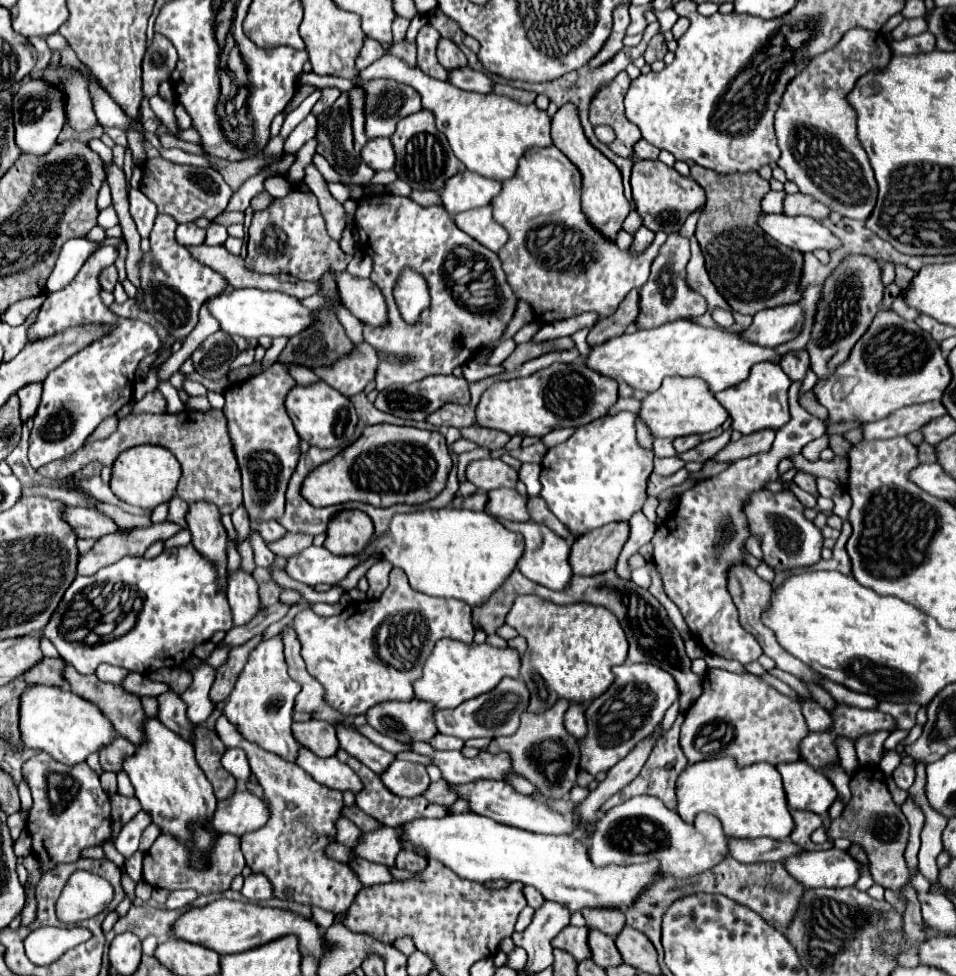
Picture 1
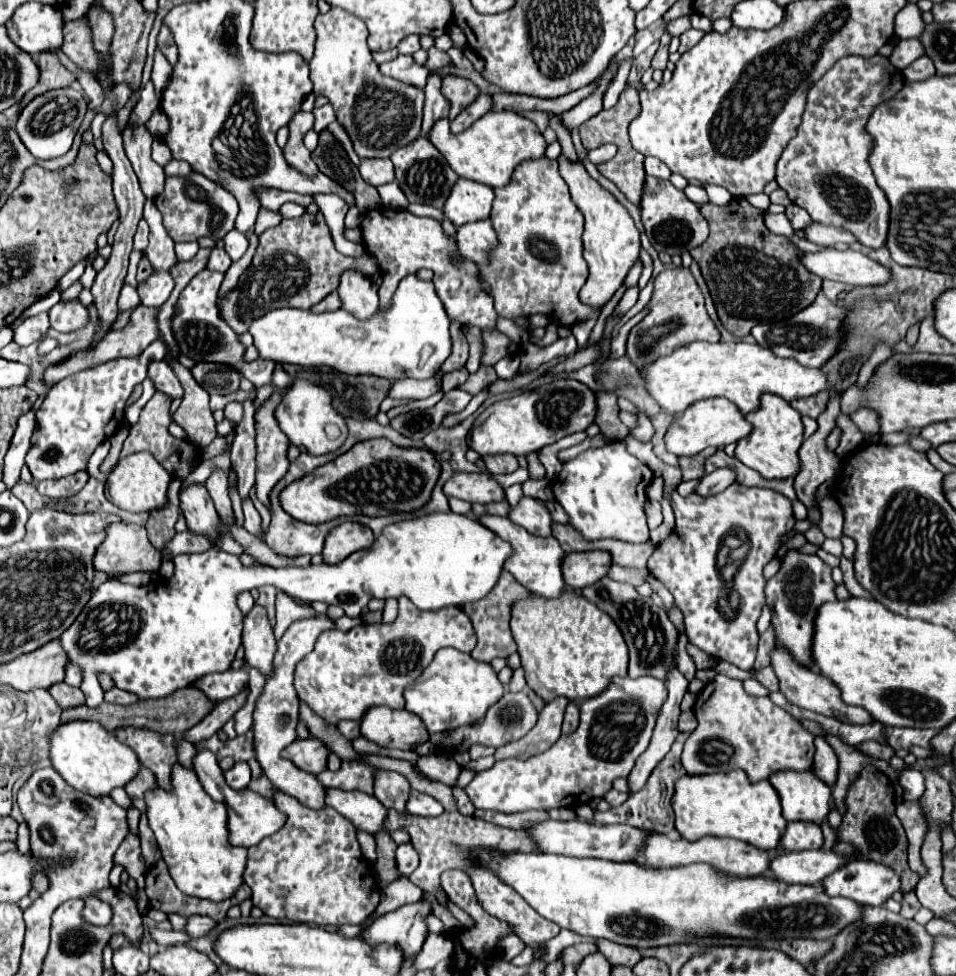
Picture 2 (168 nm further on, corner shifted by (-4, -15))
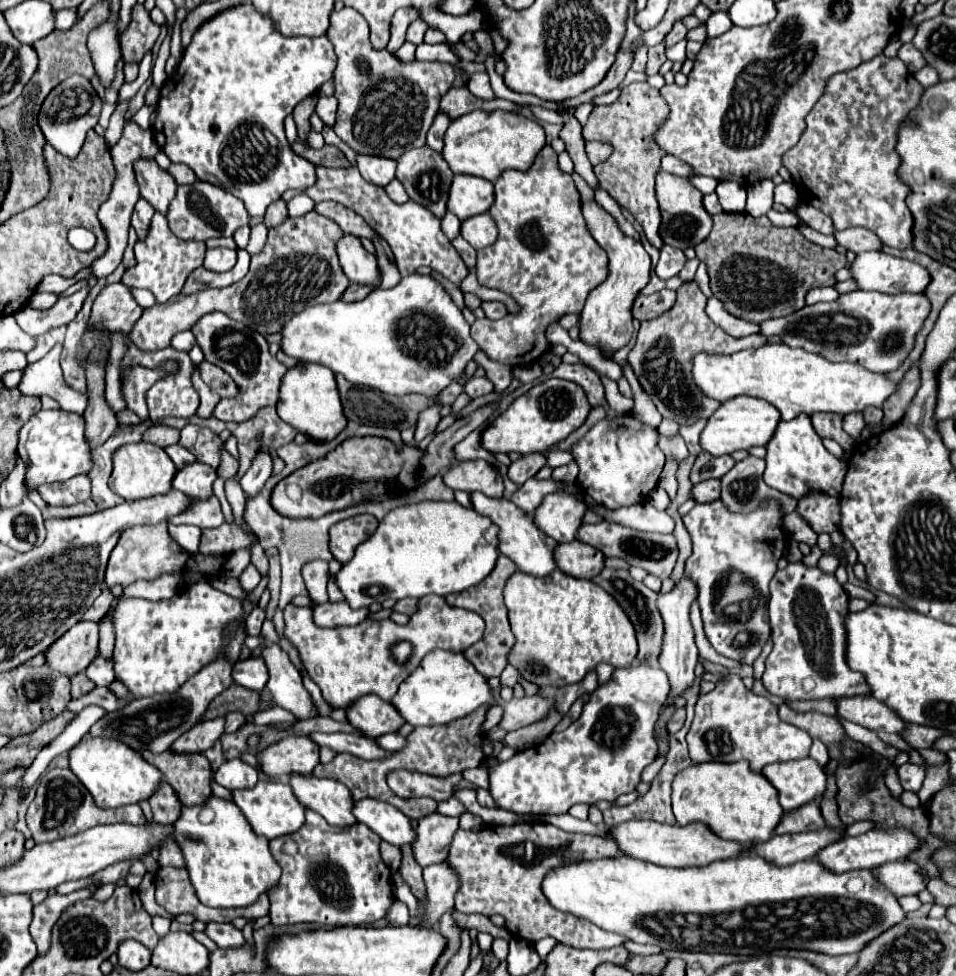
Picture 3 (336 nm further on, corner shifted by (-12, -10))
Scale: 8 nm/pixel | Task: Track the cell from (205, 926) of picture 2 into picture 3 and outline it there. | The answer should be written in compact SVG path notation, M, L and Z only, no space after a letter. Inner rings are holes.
M206 922L206 936L210 940L214 940L220 948L230 948L230 946L242 946L244 944L244 936L242 936L242 930L234 928L232 924L224 922L224 924L218 924L218 922Z

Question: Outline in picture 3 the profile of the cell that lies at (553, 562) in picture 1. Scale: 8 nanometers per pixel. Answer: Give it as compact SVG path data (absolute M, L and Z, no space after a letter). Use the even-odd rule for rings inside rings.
M480 492L472 494L472 508L482 514L488 516L498 528L500 528L500 544L498 550L500 554L508 556L516 568L524 574L532 574L536 578L546 578L556 570L556 562L554 562L554 548L558 546L558 542L554 538L548 538L542 530L538 530L532 522L532 518L520 510L518 506L514 506L510 500L506 498L488 498Z

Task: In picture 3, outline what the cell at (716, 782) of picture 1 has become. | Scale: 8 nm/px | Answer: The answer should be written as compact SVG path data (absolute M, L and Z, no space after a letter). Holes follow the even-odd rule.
M744 760L732 764L708 762L688 766L674 778L672 808L680 826L702 822L716 836L742 844L766 842L784 816L784 810L778 804L778 790L764 774L752 772Z

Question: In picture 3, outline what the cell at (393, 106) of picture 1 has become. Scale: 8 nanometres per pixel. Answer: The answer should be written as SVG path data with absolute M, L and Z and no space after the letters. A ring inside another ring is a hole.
M348 6L330 14L330 28L326 36L336 54L332 80L340 106L334 132L358 154L374 154L394 160L412 148L424 146L426 132L438 112L440 98L452 86L452 64L418 60L400 64L388 50L374 50L366 18Z

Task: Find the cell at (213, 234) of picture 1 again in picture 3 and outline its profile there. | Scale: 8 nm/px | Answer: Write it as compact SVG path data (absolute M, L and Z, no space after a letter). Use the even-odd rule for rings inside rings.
M208 248L204 266L212 272L226 272L236 264L236 250L228 248Z

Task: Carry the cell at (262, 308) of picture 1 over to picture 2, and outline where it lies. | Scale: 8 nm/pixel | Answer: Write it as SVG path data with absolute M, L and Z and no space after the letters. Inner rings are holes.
M408 275L400 281L390 307L378 309L370 319L356 319L352 313L338 309L332 313L312 313L302 309L276 309L268 315L256 319L250 327L254 337L254 345L260 351L262 359L270 359L276 363L292 363L300 367L330 367L338 373L346 375L374 375L396 383L400 379L430 379L440 373L442 363L452 353L452 341L448 333L448 315L434 291L432 281L422 281L416 275Z

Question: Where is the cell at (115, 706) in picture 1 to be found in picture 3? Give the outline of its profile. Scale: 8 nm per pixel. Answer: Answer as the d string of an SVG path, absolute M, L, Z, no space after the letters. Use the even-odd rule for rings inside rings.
M168 748L162 754L144 750L142 756L164 774L164 780L174 788L182 804L196 806L212 794L210 762L204 754L172 754Z

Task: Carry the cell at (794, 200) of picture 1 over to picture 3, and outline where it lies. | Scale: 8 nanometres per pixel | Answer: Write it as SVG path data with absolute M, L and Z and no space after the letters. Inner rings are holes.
M848 228L848 230L836 230L834 238L840 246L852 252L864 252L864 250L880 250L882 242L878 236L866 228Z

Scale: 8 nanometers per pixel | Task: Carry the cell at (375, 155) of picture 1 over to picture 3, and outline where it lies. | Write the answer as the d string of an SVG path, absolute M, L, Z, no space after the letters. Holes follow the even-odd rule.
M358 156L356 168L364 176L364 180L386 186L396 178L396 160L382 158L382 156Z

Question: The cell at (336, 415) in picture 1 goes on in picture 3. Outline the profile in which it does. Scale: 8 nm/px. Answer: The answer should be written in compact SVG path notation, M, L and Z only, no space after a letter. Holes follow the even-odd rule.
M302 364L288 370L280 386L278 416L292 428L296 428L300 434L306 434L310 440L334 440L346 428L346 416L342 412L334 372L322 364Z

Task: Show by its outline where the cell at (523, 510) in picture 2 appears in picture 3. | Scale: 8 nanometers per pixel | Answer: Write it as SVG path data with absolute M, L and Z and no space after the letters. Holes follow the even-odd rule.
M554 492L546 494L544 502L540 502L538 510L534 512L534 522L556 542L572 542L576 538L578 526L582 524L584 512L586 506L574 496Z

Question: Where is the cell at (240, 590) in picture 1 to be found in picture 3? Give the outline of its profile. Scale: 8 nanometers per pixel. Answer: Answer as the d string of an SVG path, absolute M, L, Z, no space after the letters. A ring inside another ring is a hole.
M264 644L262 656L268 666L268 690L278 706L290 710L296 718L306 720L318 716L316 706L302 684L302 676L296 666L290 662L288 654L278 644Z

